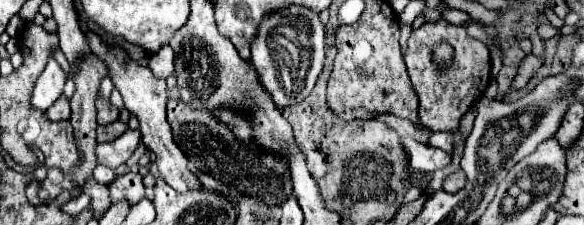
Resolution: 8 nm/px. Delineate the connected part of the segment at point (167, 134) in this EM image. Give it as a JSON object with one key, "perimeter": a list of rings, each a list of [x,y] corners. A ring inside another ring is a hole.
{"perimeter":[[[83,21],[81,23],[81,29],[85,31],[85,37],[87,37],[87,43],[91,47],[91,51],[103,59],[103,63],[107,63],[107,69],[109,69],[109,77],[113,81],[113,85],[121,91],[123,95],[123,103],[125,107],[139,119],[139,129],[143,133],[143,143],[149,151],[155,153],[155,163],[157,163],[157,169],[161,173],[161,179],[165,183],[169,183],[173,189],[177,189],[179,193],[185,193],[185,191],[191,191],[191,189],[203,189],[203,183],[199,181],[199,177],[189,169],[189,161],[187,157],[181,153],[181,149],[175,145],[173,141],[173,133],[171,133],[171,127],[167,123],[167,117],[165,117],[165,105],[167,105],[167,91],[165,91],[165,81],[153,77],[153,73],[135,63],[133,59],[129,59],[129,55],[117,47],[117,45],[107,45],[97,33],[93,33]]]}

